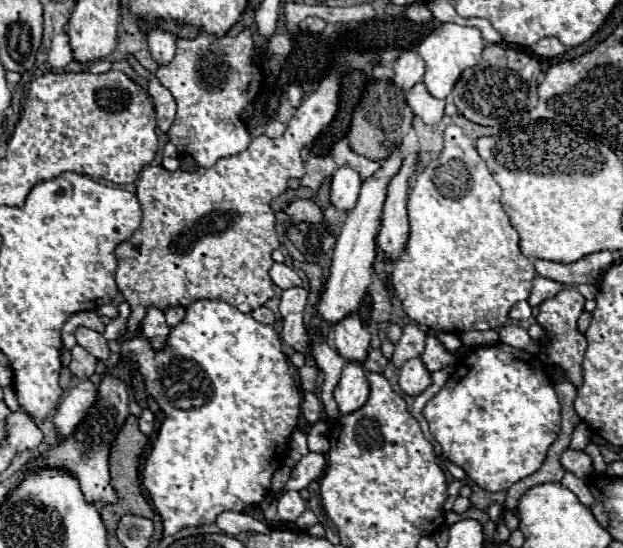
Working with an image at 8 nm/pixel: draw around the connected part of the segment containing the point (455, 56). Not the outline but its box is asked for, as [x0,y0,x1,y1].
[417,23,485,99]

